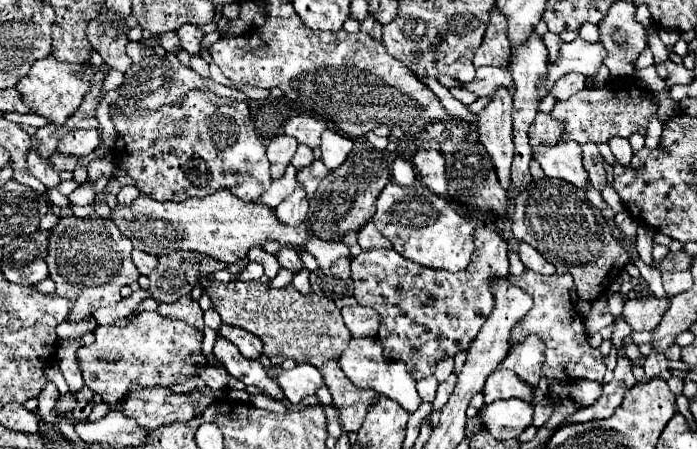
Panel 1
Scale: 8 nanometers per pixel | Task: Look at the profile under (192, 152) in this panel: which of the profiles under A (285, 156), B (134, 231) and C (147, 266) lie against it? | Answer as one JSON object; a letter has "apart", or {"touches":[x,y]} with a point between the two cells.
{"A":{"touches":[269,162]},"B":{"touches":[199,196]},"C":"apart"}

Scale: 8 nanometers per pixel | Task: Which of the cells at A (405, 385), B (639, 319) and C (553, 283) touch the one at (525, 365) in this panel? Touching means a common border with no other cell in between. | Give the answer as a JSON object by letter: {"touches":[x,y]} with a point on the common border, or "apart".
{"A":"apart","B":"apart","C":{"touches":[544,349]}}

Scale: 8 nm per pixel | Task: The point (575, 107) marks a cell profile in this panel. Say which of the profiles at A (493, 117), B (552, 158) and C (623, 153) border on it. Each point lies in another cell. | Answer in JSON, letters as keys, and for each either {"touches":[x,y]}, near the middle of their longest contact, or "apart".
{"A":"apart","B":{"touches":[571,141]},"C":{"touches":[617,136]}}

